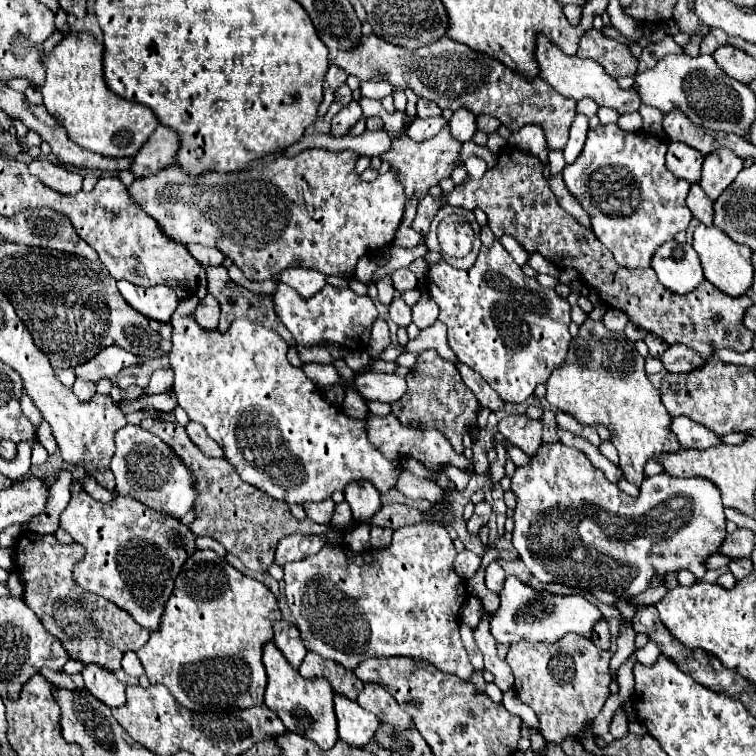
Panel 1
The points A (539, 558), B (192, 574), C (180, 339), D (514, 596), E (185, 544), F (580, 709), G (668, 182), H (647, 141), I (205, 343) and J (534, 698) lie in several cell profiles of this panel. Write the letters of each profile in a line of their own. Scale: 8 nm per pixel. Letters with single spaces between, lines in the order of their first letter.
A
B
C I
D
E
F J
G H

